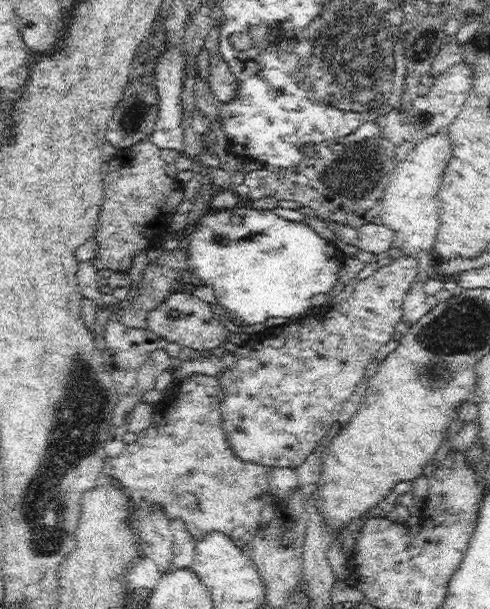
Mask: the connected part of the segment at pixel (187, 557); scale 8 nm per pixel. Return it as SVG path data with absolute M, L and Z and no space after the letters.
M182 520L171 521L171 532L173 533L173 562L170 566L172 572L176 570L190 570L197 554L197 542L195 537L182 524Z

